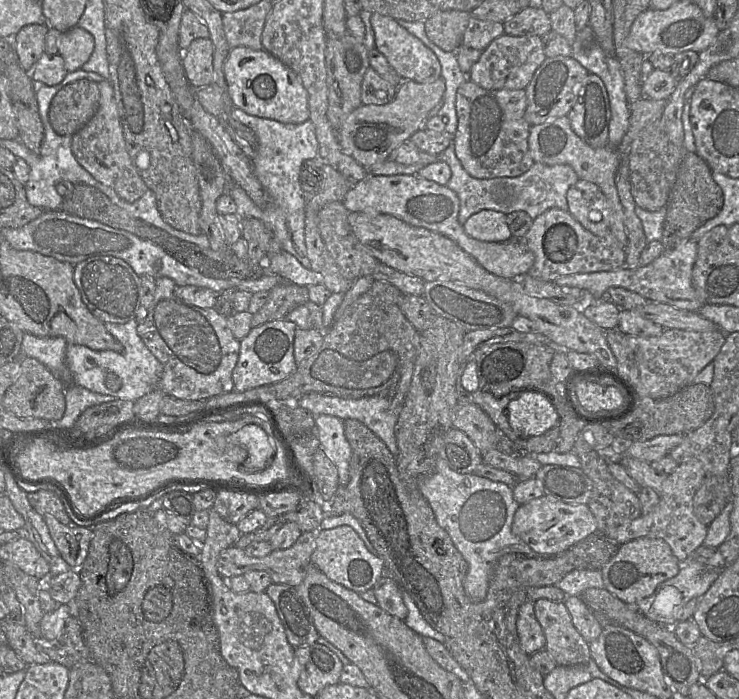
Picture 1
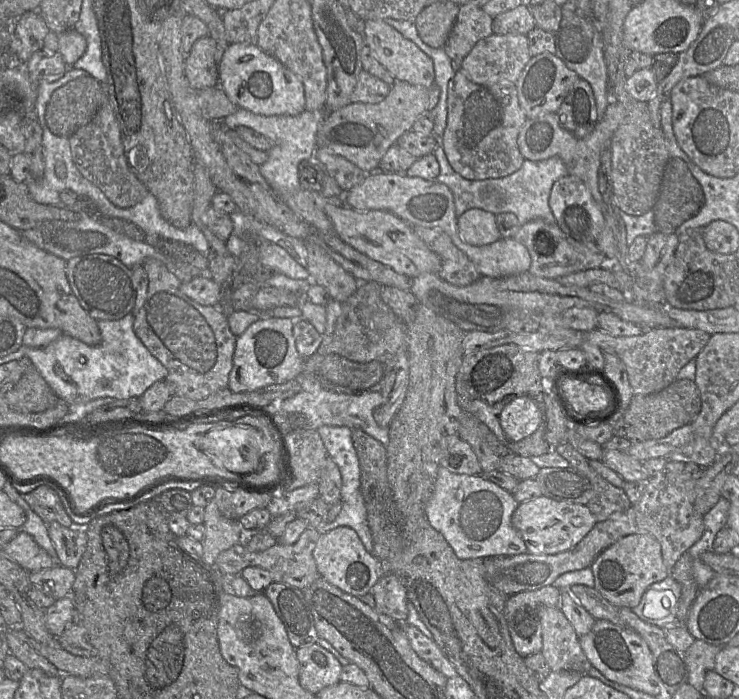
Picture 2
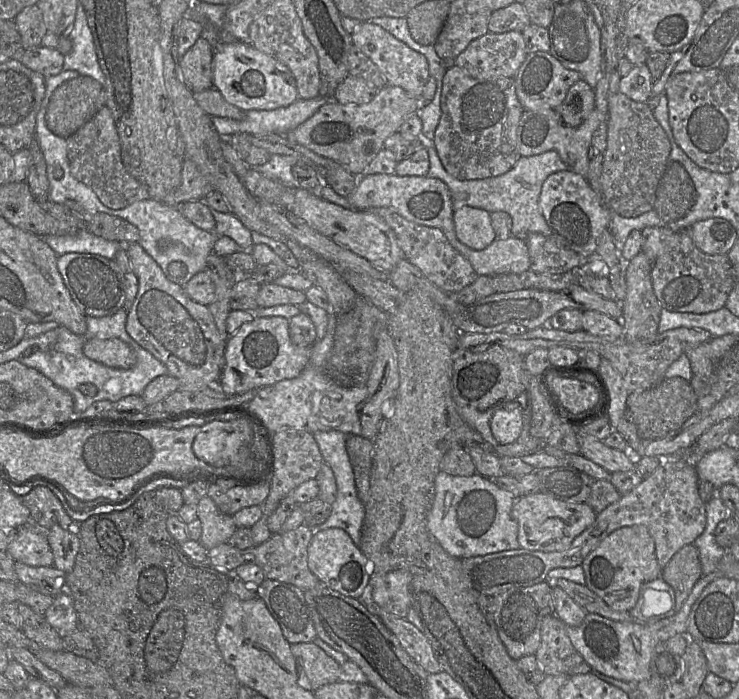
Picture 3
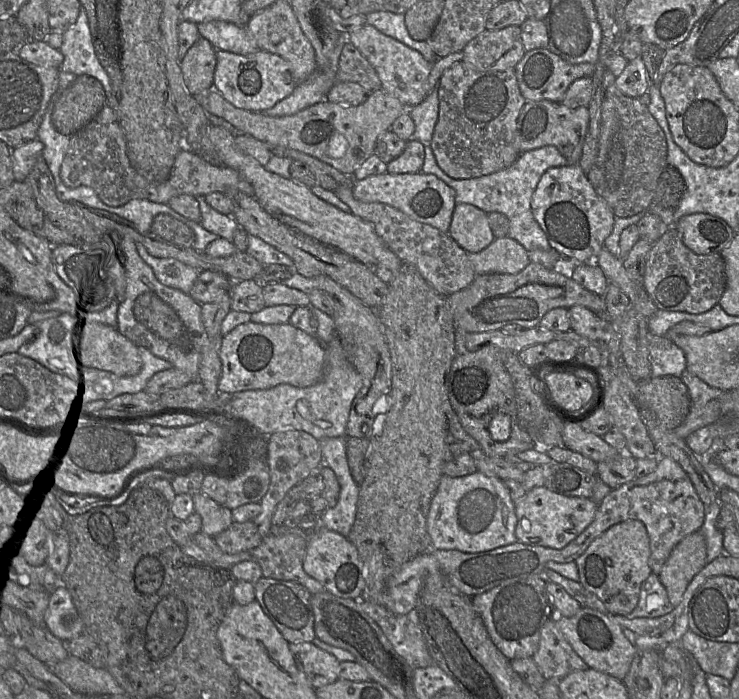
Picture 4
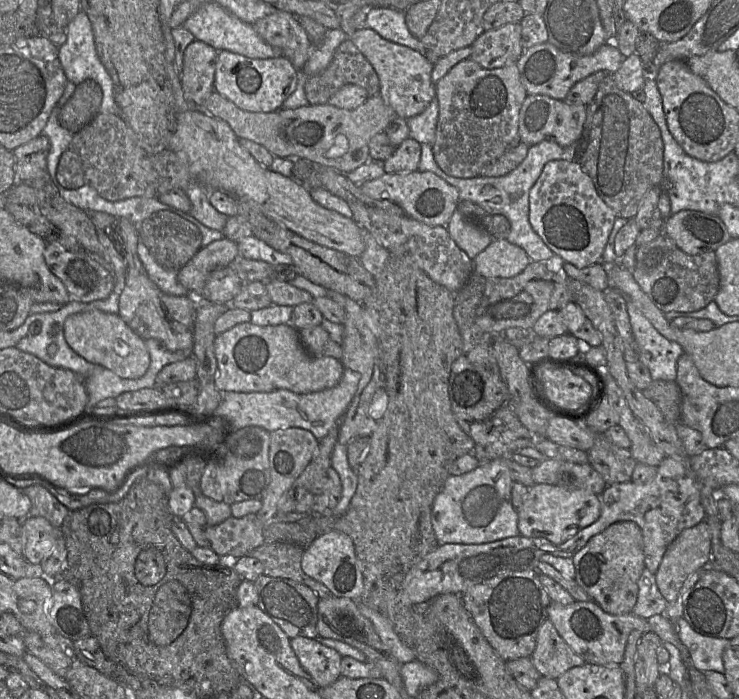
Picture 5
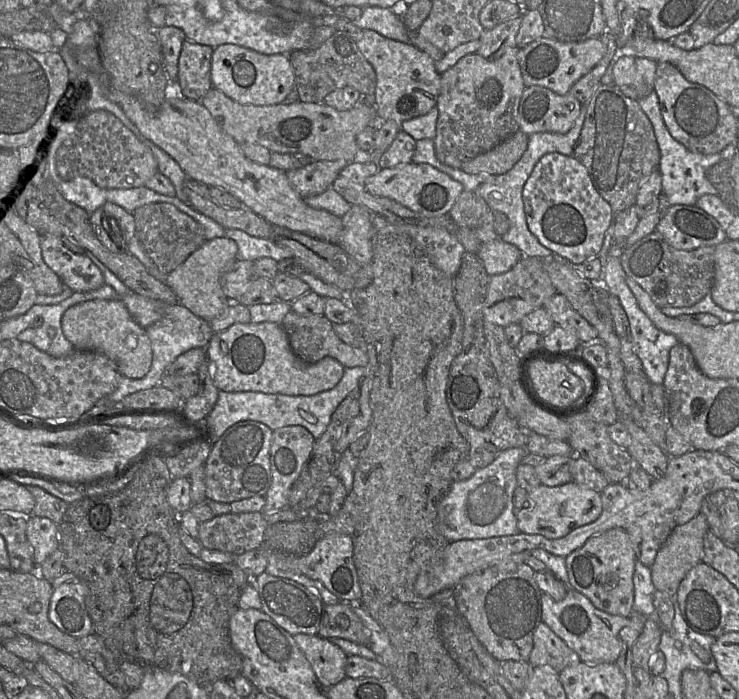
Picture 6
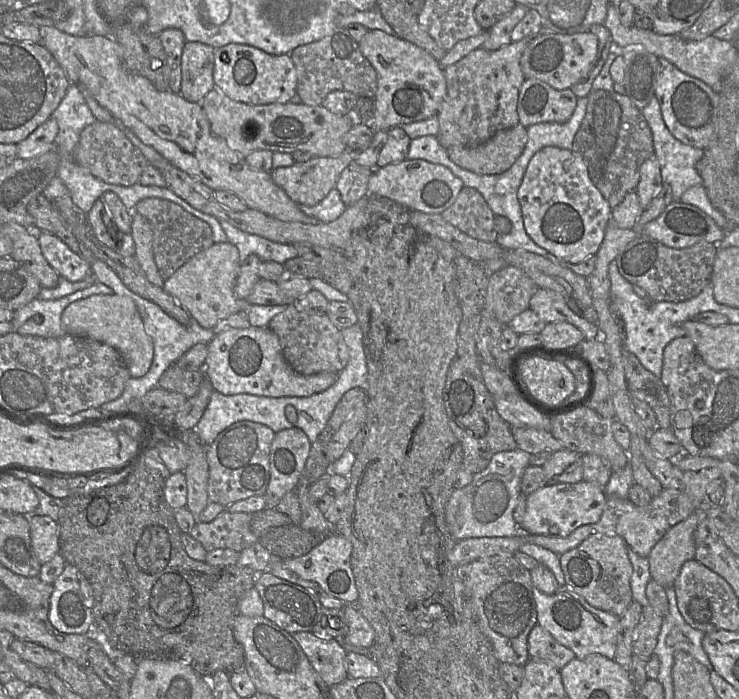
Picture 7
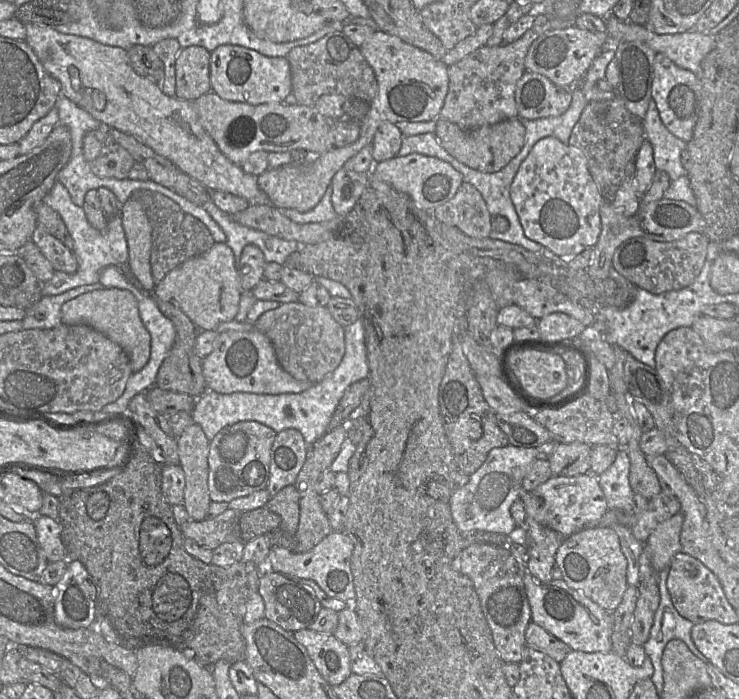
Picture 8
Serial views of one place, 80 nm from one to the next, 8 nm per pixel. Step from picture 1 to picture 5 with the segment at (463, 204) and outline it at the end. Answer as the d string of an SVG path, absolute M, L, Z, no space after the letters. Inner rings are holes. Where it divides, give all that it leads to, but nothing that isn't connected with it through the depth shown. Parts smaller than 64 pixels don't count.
M541 141L529 146L524 160L511 172L498 177L477 176L473 178L457 178L447 175L435 162L432 146L421 144L419 171L430 171L457 188L459 200L469 200L481 206L488 214L504 215L510 223L510 231L506 240L521 247L531 261L547 261L554 253L546 246L540 236L533 230L529 222L529 192L538 180L545 164L552 160L578 161L579 141L568 147L561 147L552 141Z

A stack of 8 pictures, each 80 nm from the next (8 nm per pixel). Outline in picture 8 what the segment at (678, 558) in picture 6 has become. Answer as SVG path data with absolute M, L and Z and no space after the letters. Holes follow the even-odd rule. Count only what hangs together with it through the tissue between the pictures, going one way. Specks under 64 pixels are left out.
M678 513L660 523L645 543L645 551L656 572L669 568L672 558L682 551L680 534L684 516Z

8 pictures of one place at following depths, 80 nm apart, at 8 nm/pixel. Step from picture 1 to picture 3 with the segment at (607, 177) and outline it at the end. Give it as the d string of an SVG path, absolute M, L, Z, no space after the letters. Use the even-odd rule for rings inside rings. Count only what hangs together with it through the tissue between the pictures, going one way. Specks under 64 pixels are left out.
M555 109L523 110L518 125L518 151L521 156L534 156L550 150L556 151L571 171L587 177L588 149L593 133L601 123L606 123L607 113L594 109L586 120L577 127L569 127L562 123Z

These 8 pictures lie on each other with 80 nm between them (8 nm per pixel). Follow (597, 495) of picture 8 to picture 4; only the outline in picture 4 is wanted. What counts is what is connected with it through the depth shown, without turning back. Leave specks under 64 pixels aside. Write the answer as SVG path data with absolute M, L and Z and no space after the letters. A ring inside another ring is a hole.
M545 486L528 490L515 502L516 537L521 543L562 549L578 537L594 520L598 505L592 498L559 495Z

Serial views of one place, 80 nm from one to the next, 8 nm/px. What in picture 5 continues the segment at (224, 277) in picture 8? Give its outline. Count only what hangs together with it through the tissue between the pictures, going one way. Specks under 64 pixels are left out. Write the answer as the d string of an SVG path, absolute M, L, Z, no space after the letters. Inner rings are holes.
M224 236L201 247L177 271L177 280L188 290L188 295L201 298L201 292L209 274L218 267L229 265L237 256L237 242Z

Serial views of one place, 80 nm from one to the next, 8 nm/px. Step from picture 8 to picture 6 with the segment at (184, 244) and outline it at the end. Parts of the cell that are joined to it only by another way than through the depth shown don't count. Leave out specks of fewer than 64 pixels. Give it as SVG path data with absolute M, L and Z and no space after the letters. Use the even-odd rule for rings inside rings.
M168 203L146 204L137 208L133 216L136 235L145 252L159 270L166 275L177 269L206 242L204 227L174 205Z

